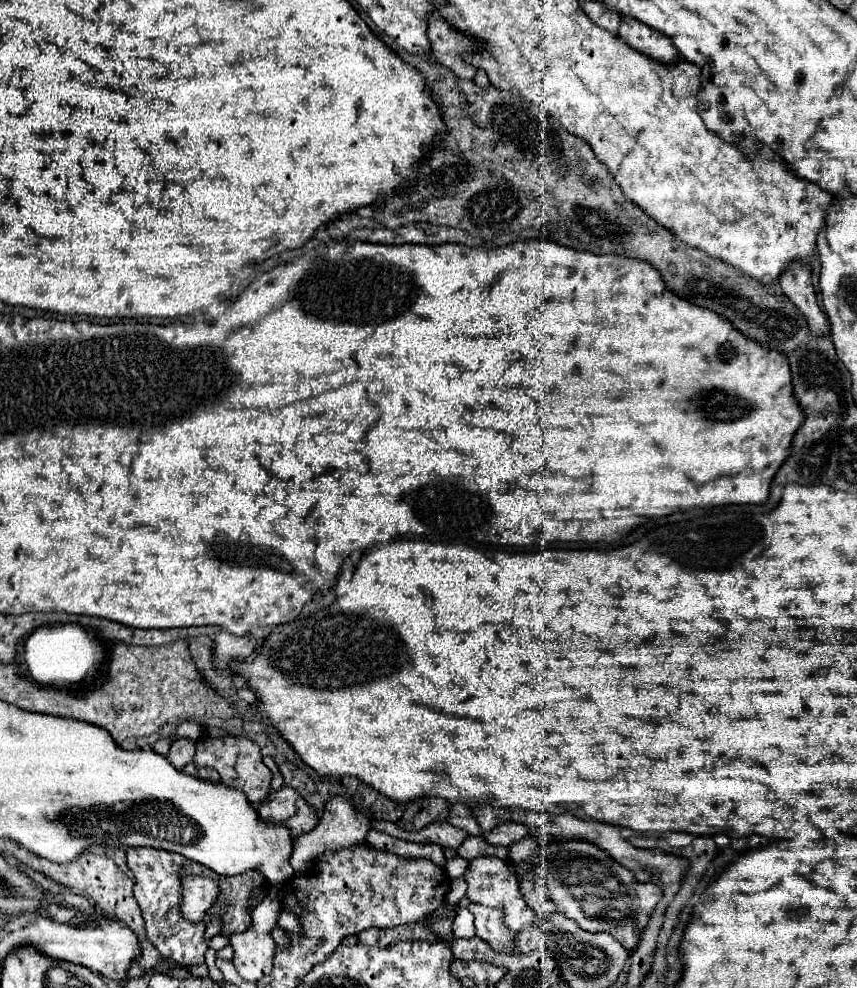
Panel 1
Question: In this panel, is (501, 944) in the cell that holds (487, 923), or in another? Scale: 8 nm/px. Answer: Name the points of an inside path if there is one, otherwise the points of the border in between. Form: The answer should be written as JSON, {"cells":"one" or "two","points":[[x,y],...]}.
{"cells":"one","points":[[496,933]]}

